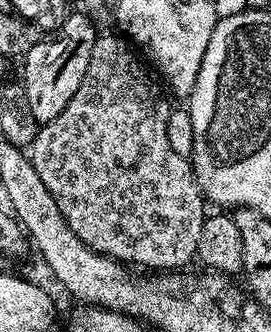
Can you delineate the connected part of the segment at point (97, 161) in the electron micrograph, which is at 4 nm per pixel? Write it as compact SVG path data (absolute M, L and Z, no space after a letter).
M99 34L95 38L92 45L92 57L88 57L88 73L84 73L84 81L80 81L80 89L76 89L76 93L72 93L72 101L68 101L68 105L64 105L64 109L57 117L52 117L52 121L39 126L38 135L31 141L28 154L37 175L40 176L40 181L44 181L48 193L52 193L52 201L56 201L56 209L60 209L64 221L68 221L68 229L72 229L72 233L76 233L76 237L80 237L80 241L85 247L91 247L97 255L107 255L109 259L123 265L135 263L138 267L156 267L160 271L166 271L172 267L182 267L185 263L191 262L193 264L198 254L200 229L206 220L208 207L204 202L202 190L198 188L194 168L189 158L175 153L172 150L172 145L168 145L168 117L172 110L171 104L166 104L162 100L161 93L150 84L151 72L149 70L146 72L142 68L141 61L134 56L135 48L121 34L118 35Z

